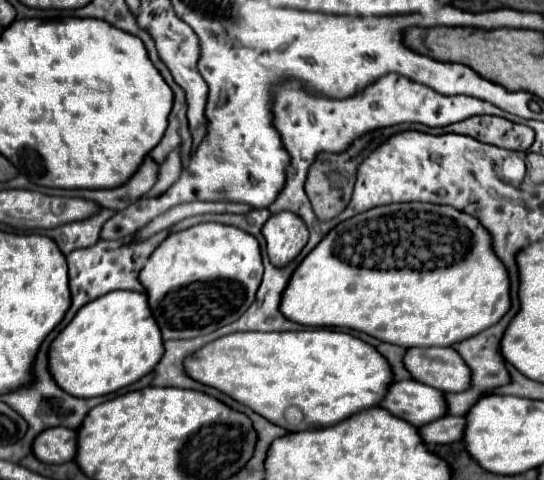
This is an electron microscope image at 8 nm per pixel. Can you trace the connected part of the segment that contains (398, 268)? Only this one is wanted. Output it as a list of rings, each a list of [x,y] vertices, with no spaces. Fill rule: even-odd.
[[[399,203],[399,205],[381,205],[373,207],[365,213],[359,213],[351,219],[341,221],[335,225],[317,245],[315,249],[297,265],[293,271],[279,305],[279,311],[283,315],[299,325],[309,327],[345,327],[353,331],[363,331],[371,337],[377,337],[379,341],[393,343],[399,347],[449,347],[451,343],[457,343],[459,339],[467,339],[471,335],[477,335],[479,331],[495,325],[511,307],[509,299],[509,279],[507,269],[503,269],[503,263],[495,259],[495,253],[491,251],[491,235],[487,235],[487,229],[471,215],[457,211],[449,205],[433,205],[433,203]]]

